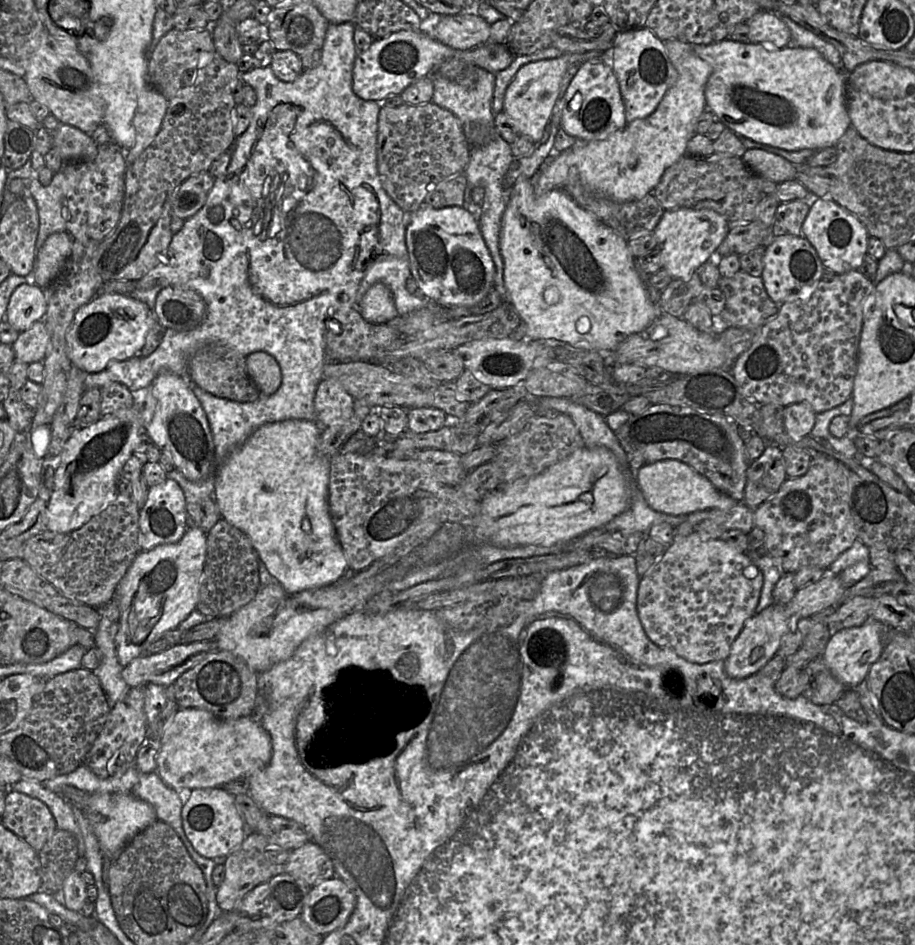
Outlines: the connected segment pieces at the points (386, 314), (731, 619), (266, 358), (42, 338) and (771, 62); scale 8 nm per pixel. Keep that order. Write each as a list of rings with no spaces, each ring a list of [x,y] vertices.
[[[383,283],[373,284],[360,301],[362,318],[372,324],[387,323],[398,316],[389,288]]]
[[[696,532],[674,540],[659,561],[640,579],[637,610],[649,639],[693,663],[725,660],[745,621],[753,616],[763,586],[763,572],[745,552],[724,540],[703,539]]]
[[[256,351],[246,357],[247,373],[260,392],[260,395],[274,394],[281,385],[281,370],[270,354]]]
[[[41,319],[35,321],[29,329],[20,332],[20,335],[12,344],[15,359],[27,364],[43,362],[49,341],[50,334],[45,321]]]
[[[725,39],[710,45],[693,45],[693,50],[711,66],[704,89],[706,107],[738,136],[786,151],[821,150],[835,147],[851,125],[846,99],[846,73],[829,63],[814,48],[772,48]]]

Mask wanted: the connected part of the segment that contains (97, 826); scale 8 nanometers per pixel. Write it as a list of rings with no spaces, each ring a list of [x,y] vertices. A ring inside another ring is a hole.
[[[69,785],[62,786],[61,794],[62,795],[59,796],[63,796],[62,798],[65,801],[69,801],[74,807],[78,808],[90,821],[94,833],[98,839],[101,851],[104,857],[111,860],[111,864],[140,831],[158,820],[156,811],[150,803],[131,794],[90,793]]]

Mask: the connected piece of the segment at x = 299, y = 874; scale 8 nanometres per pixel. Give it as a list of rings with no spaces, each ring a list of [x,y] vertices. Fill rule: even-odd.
[[[313,841],[292,850],[282,869],[296,879],[303,880],[309,886],[315,886],[336,875],[332,859]]]

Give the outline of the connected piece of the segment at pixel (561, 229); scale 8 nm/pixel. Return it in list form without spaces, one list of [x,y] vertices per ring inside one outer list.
[[[519,177],[509,191],[502,216],[499,247],[508,300],[527,326],[527,339],[555,339],[575,347],[613,354],[629,336],[642,332],[660,312],[643,287],[627,240],[581,208],[561,189],[537,196],[527,177]]]

